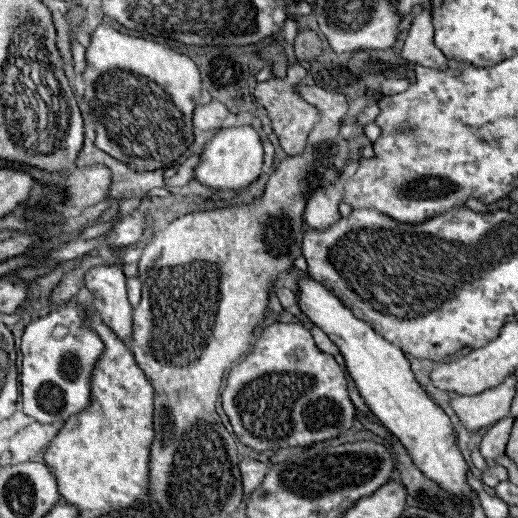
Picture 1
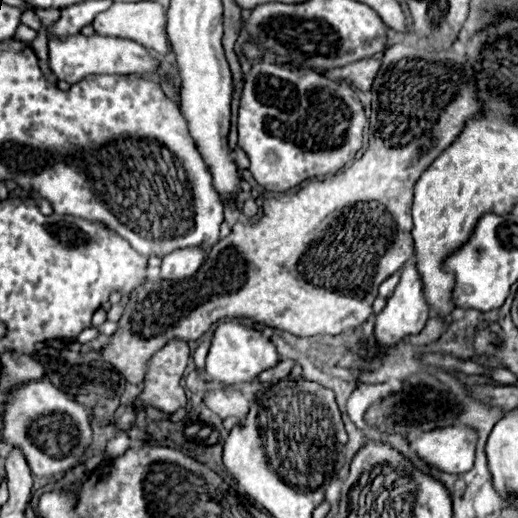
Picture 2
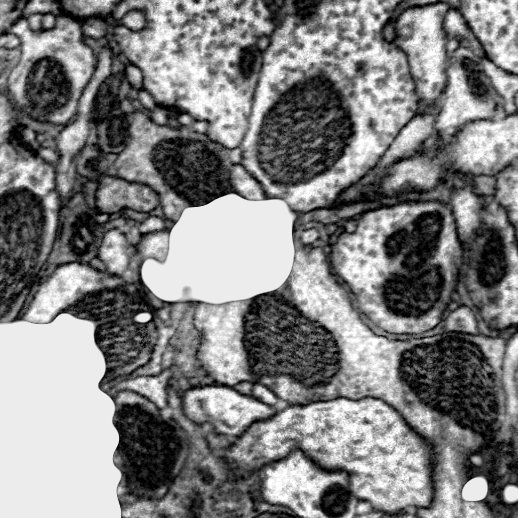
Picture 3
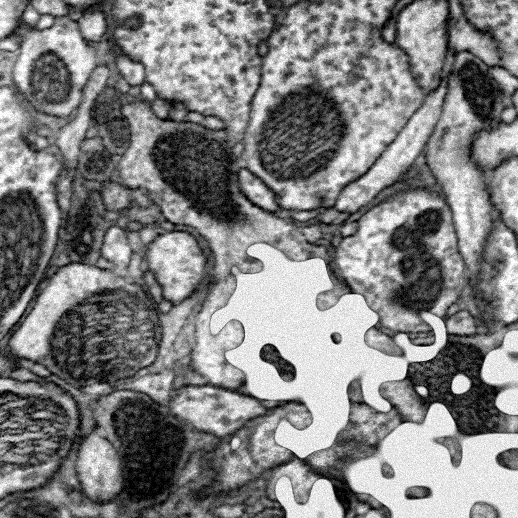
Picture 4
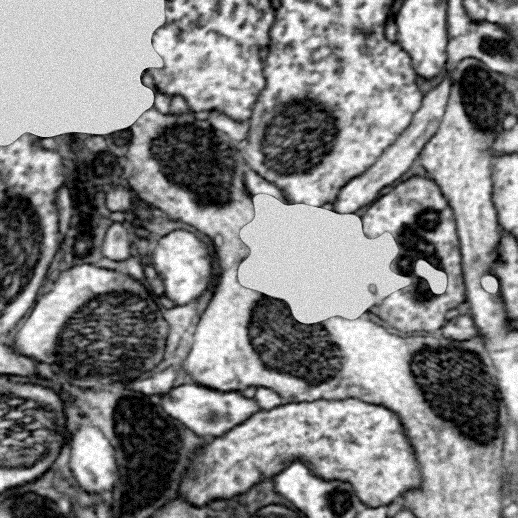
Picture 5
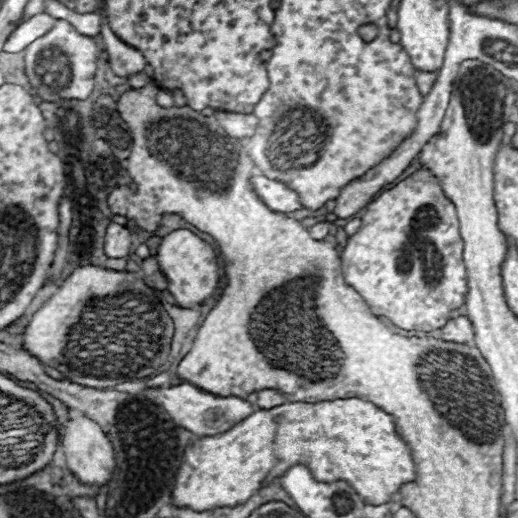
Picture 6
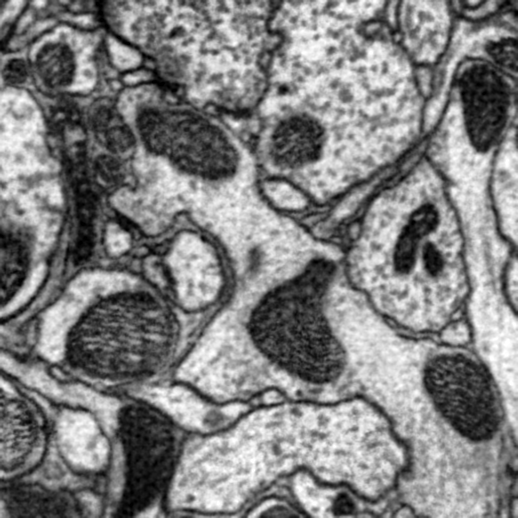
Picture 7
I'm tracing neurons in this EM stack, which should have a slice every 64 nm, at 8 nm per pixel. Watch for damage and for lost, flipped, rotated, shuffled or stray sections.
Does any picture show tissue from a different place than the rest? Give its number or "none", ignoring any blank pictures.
none

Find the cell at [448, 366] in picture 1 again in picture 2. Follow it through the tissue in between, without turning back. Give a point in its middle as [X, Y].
[71, 60]

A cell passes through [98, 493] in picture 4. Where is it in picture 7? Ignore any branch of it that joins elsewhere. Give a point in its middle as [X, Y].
[81, 443]

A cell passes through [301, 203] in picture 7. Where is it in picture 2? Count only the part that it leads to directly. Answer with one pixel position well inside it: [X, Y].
[186, 263]

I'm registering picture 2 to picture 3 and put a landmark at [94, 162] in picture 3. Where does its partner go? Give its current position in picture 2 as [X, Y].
[130, 400]

